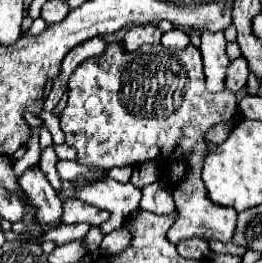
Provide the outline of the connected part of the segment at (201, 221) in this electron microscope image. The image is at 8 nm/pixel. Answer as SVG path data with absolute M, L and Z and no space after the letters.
M110 42L104 54L98 58L90 58L80 64L70 76L68 82L70 96L68 106L60 114L60 126L66 136L66 144L78 150L78 162L86 166L100 166L100 168L116 168L116 166L132 166L144 160L180 160L188 154L188 170L186 176L174 184L174 202L178 208L176 230L168 230L166 236L174 244L178 240L190 236L210 236L224 244L232 242L236 230L236 210L228 210L226 206L216 206L208 202L204 194L204 184L200 182L200 170L204 162L206 140L204 134L218 122L230 122L236 116L236 96L230 90L222 90L218 94L210 94L204 86L204 72L202 72L202 58L200 50L188 46L184 50L168 50L160 44L142 46L136 52L126 52L122 44Z

